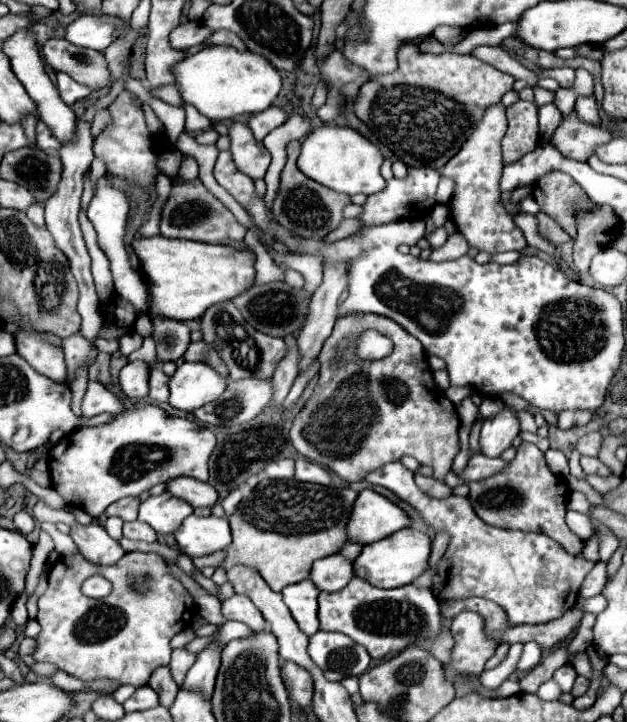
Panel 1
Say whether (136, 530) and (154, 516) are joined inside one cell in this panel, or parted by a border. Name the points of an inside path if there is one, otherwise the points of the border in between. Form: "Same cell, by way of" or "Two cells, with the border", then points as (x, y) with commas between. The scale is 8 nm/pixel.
Two cells, with the border (138, 519), (141, 522), (148, 524), (150, 526), (150, 529), (153, 529), (160, 537)

